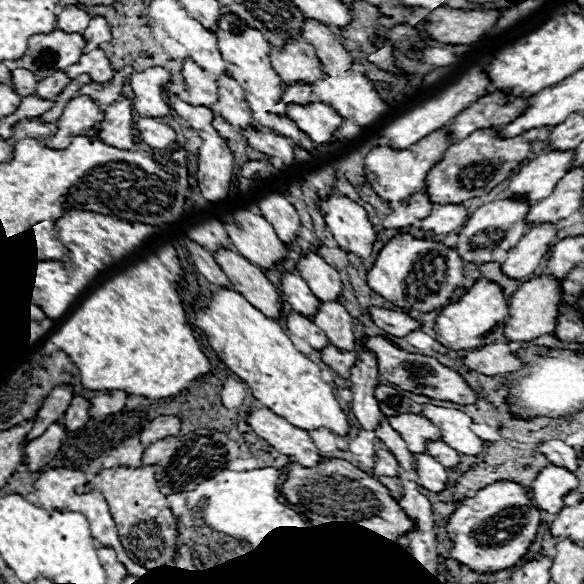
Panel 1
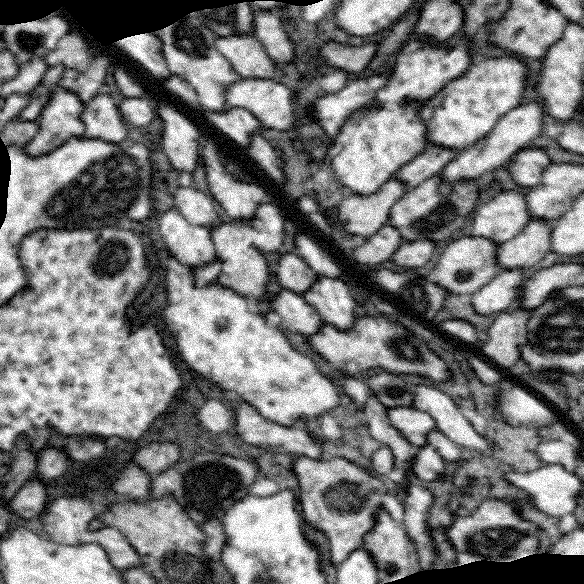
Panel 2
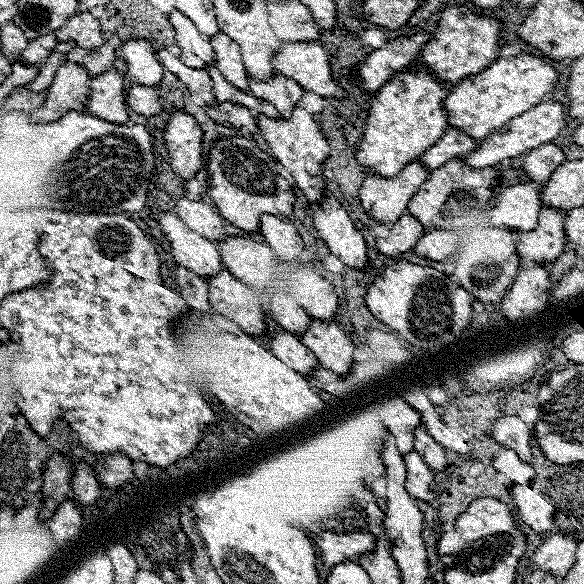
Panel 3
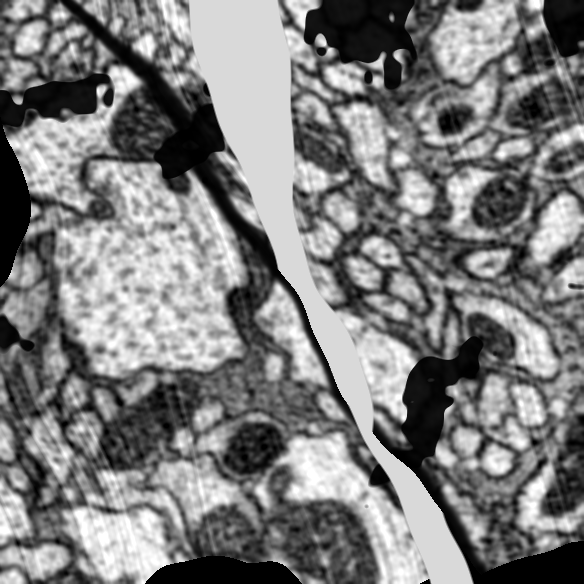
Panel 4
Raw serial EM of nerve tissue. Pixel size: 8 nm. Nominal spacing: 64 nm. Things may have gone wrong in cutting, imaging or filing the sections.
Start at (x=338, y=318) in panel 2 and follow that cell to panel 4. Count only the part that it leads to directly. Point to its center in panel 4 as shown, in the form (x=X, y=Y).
(x=405, y=287)

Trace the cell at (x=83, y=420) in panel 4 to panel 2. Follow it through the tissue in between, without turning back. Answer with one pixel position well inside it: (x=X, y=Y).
(x=31, y=501)

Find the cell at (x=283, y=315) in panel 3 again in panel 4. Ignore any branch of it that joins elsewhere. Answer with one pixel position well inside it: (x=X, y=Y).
(x=365, y=276)

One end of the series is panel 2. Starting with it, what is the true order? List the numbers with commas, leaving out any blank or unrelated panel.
2, 3, 1, 4

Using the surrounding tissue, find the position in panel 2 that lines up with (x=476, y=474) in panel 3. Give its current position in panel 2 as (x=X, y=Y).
(x=498, y=471)

